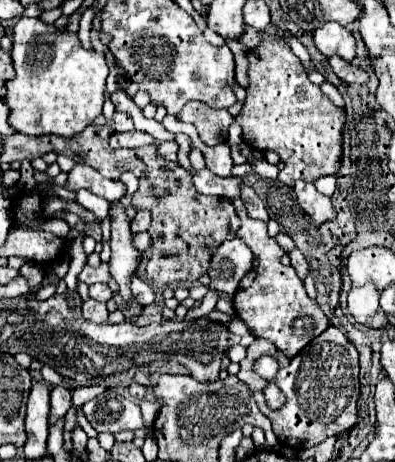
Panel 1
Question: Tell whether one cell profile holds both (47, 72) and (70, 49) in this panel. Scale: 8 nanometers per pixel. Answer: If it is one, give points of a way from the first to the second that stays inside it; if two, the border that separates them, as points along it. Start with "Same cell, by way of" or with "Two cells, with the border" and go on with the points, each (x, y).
Same cell, by way of (60, 55)

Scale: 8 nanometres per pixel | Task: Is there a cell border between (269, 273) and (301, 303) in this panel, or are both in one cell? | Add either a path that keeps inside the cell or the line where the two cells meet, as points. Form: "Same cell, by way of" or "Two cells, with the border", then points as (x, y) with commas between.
Same cell, by way of (300, 290)

